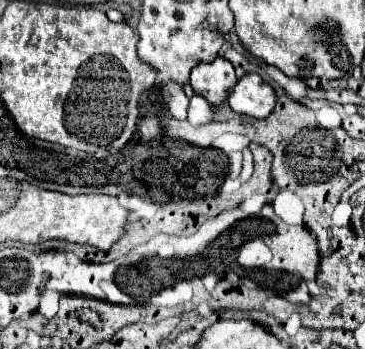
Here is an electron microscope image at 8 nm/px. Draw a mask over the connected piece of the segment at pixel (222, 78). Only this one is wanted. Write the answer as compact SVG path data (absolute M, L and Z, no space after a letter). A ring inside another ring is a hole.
M216 57L210 63L198 63L190 73L190 83L196 93L204 95L214 105L220 105L232 91L236 73L228 59Z

